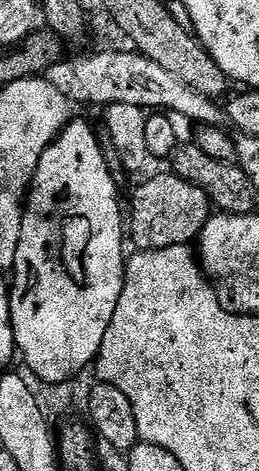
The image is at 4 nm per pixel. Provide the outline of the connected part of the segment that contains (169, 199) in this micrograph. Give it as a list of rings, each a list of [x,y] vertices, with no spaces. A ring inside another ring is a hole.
[[[166,172],[141,182],[131,197],[129,237],[135,240],[136,250],[191,245],[213,215],[212,201],[205,190],[175,176],[174,172]]]

